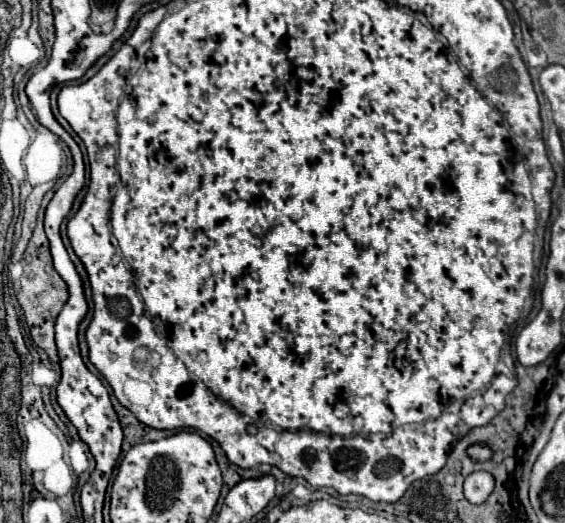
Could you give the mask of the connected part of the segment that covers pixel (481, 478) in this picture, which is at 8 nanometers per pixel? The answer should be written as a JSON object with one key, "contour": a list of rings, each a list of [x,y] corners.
{"contour":[[[479,470],[465,478],[465,498],[473,504],[483,504],[495,488],[495,480],[489,472]]]}

